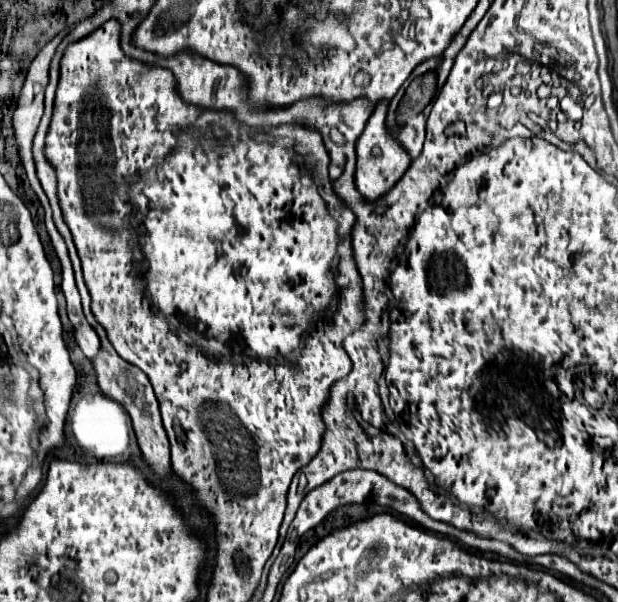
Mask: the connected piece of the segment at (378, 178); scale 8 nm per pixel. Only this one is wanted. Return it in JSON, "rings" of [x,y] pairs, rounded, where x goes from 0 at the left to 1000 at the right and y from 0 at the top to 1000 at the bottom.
{"rings":[[[612,173],[612,179],[605,179],[602,193],[592,203],[589,219],[576,236],[576,252],[579,252],[576,316],[586,322],[592,336],[608,336],[618,322],[628,322],[663,276],[663,266],[657,266],[657,252],[650,252],[650,246],[644,246],[644,239],[638,239],[638,233],[625,226],[621,196],[625,196],[625,173]]]}

